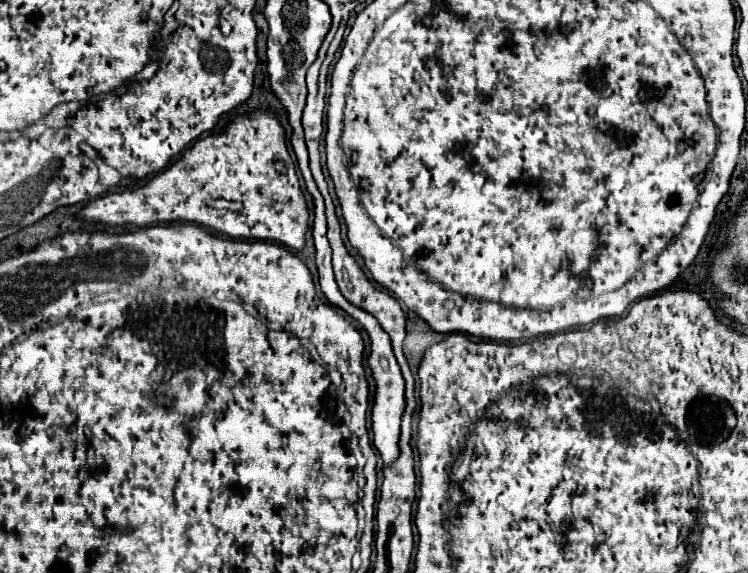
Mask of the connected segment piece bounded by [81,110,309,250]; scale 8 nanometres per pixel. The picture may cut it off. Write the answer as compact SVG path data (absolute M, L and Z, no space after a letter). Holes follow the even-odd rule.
M269 110L237 116L225 132L197 140L181 160L155 174L147 184L97 198L81 216L89 222L105 222L109 226L193 222L231 238L273 240L293 250L305 246L309 224L305 196L295 174L295 164L287 152L285 130ZM233 196L241 196L241 210L215 210L207 206L209 200L235 200Z

